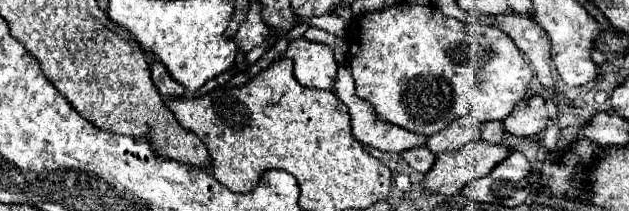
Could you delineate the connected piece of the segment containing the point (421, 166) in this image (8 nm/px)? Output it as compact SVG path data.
M424 146L412 148L412 150L404 150L402 156L404 156L404 160L406 160L414 170L418 170L418 172L422 172L422 174L426 174L426 172L432 168L434 160L436 160L436 156L434 156L428 148L424 148Z

